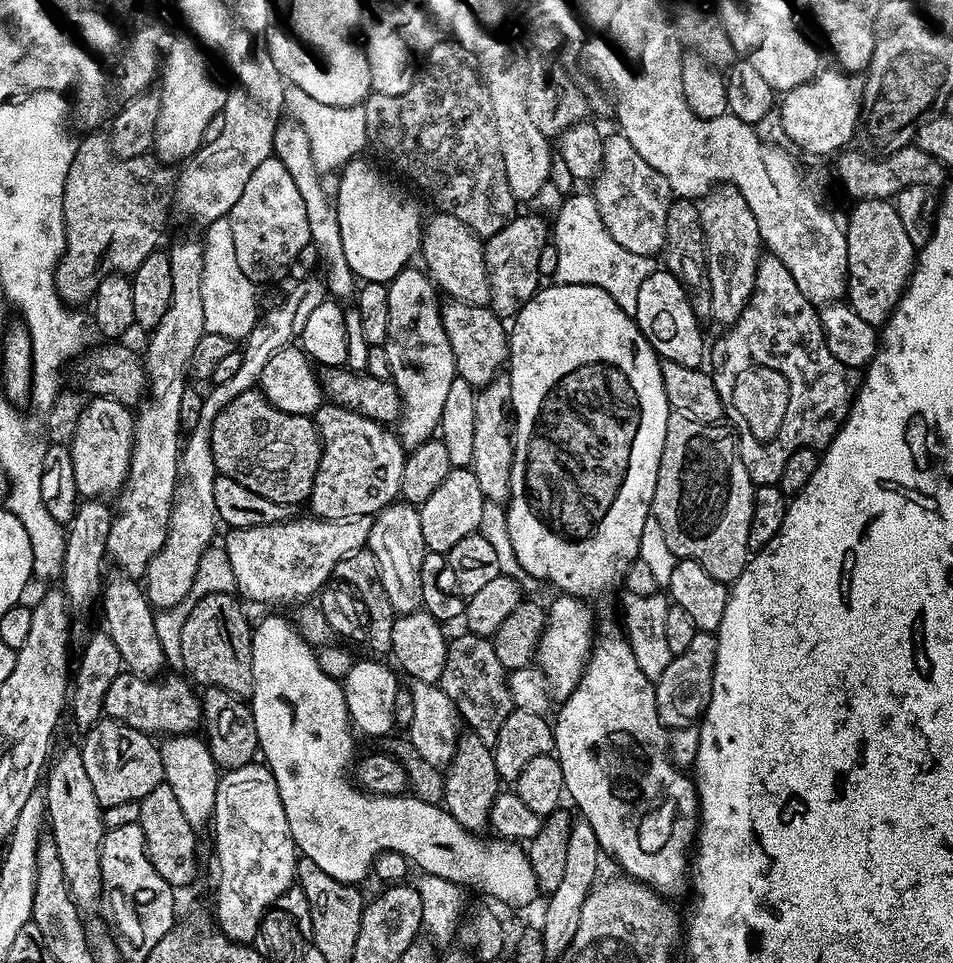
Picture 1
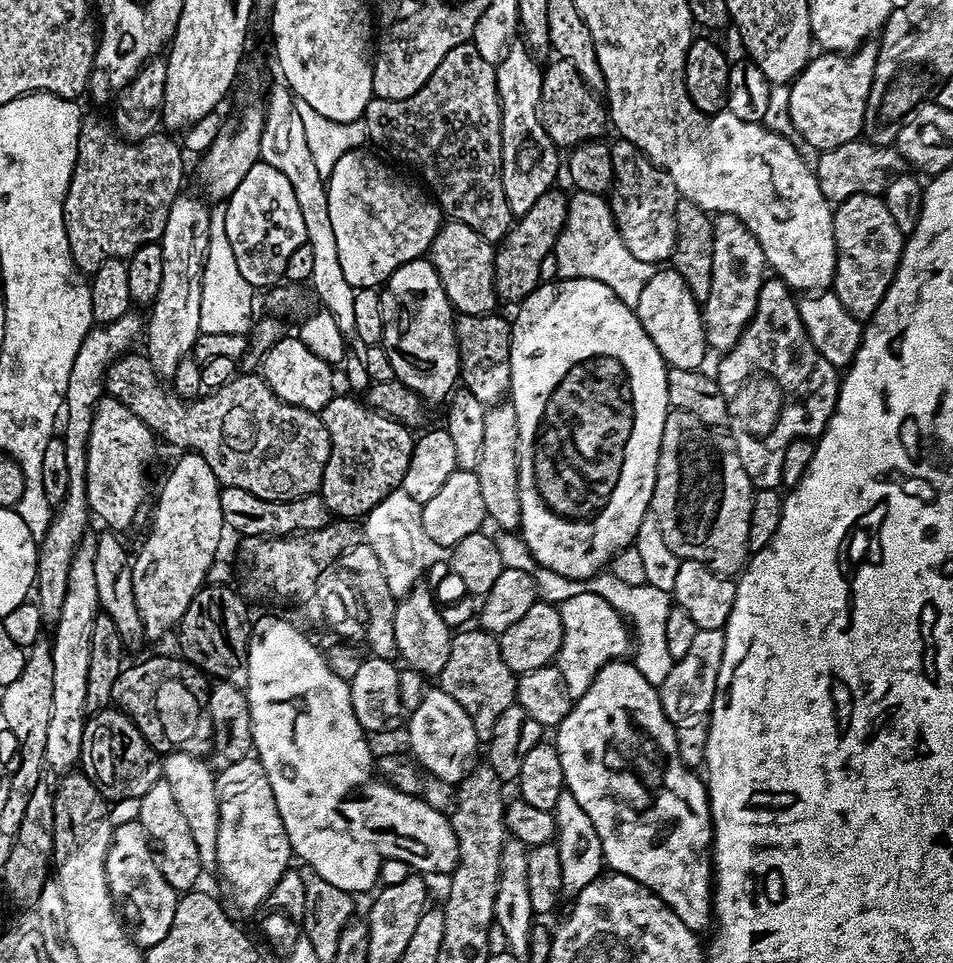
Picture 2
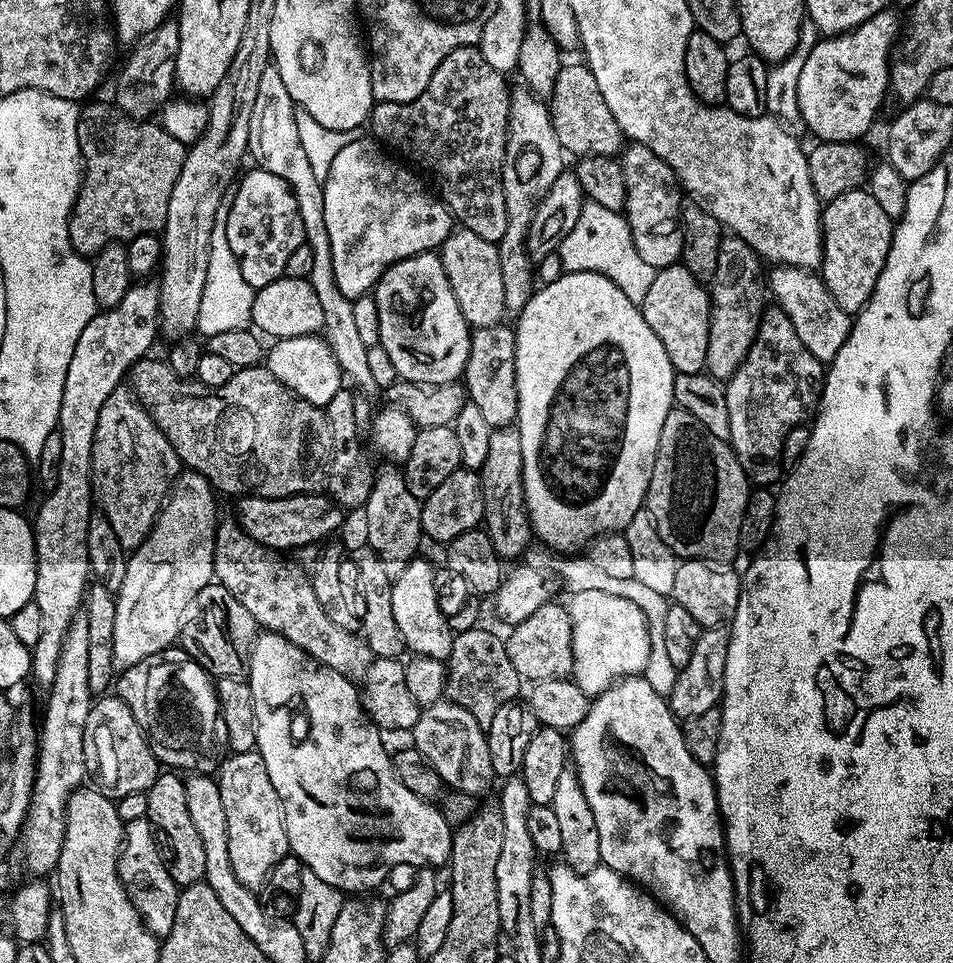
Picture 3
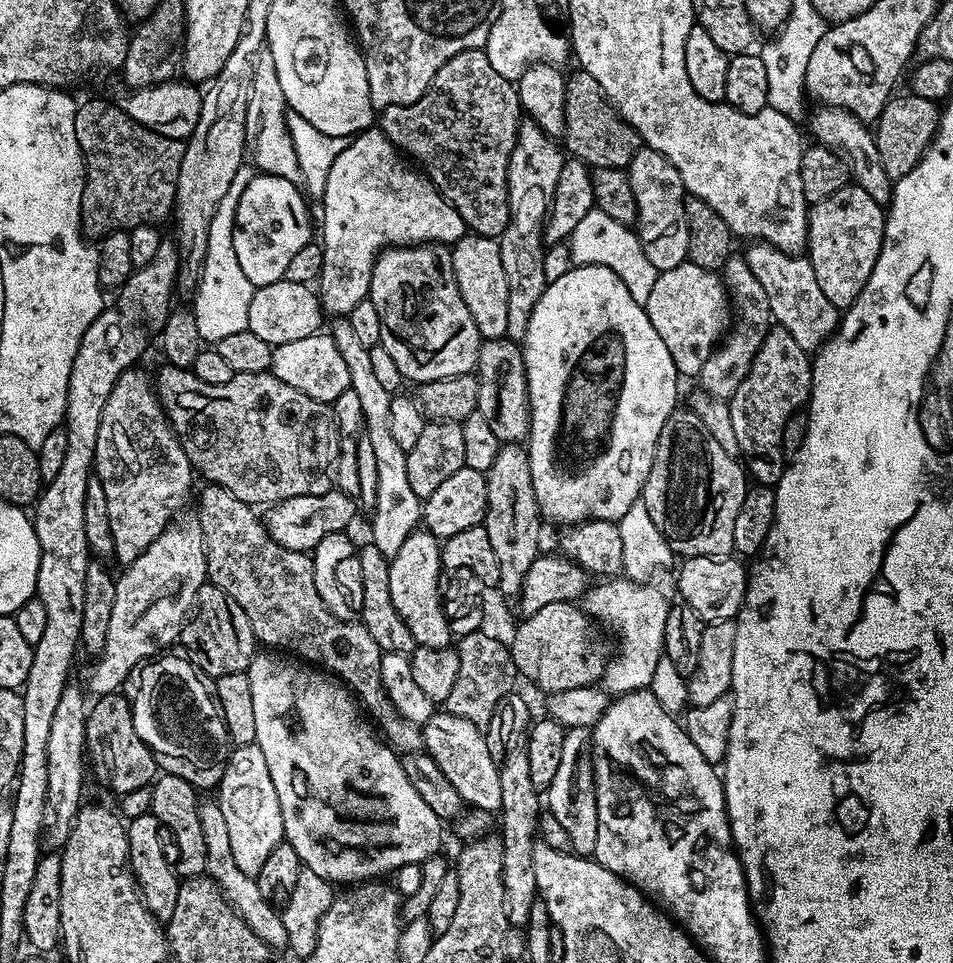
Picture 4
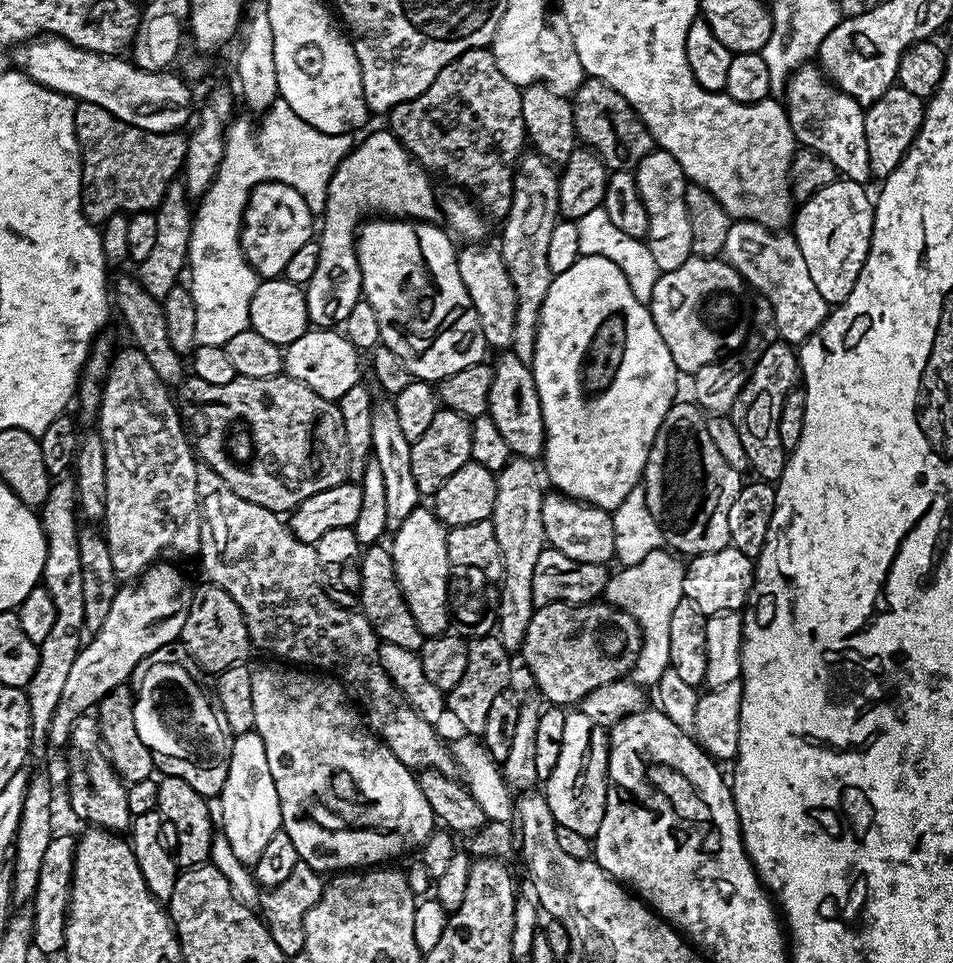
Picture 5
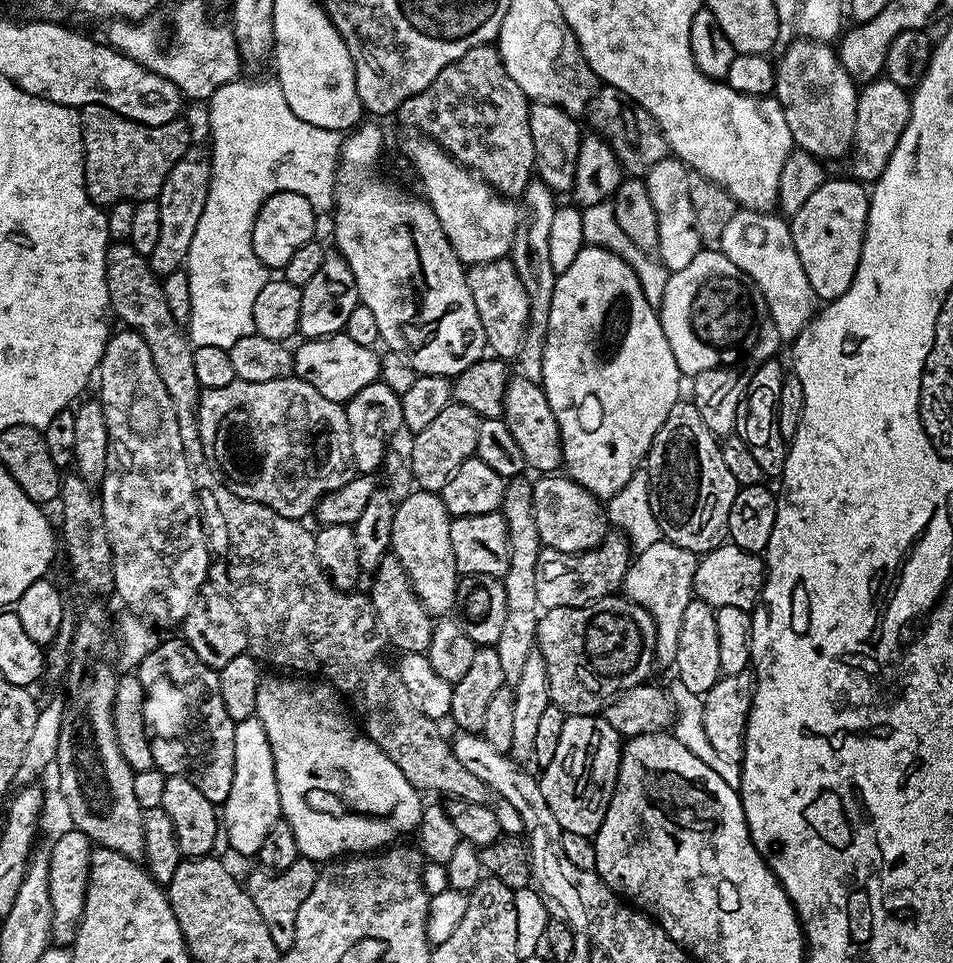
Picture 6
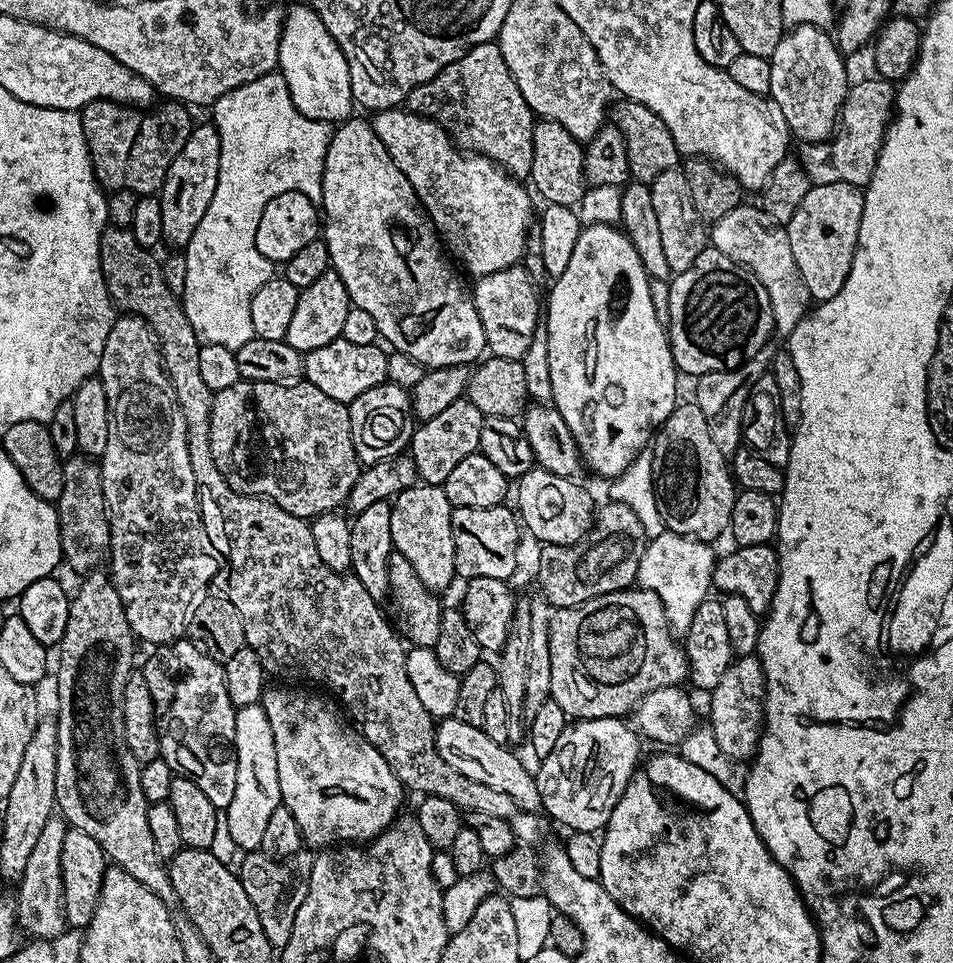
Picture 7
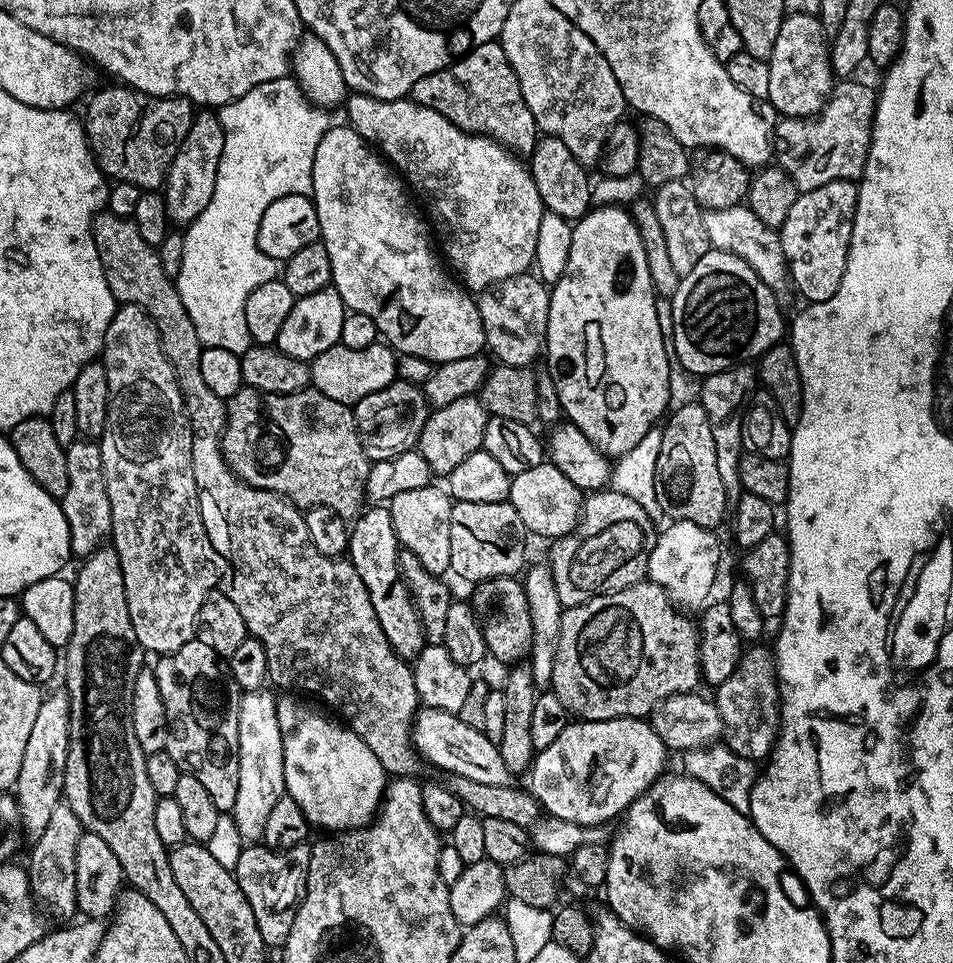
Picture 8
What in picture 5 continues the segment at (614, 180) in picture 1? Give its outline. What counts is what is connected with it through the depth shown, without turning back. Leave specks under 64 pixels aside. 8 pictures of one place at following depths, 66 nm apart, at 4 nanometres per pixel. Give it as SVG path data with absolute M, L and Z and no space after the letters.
M653 150L646 154L638 162L634 171L638 182L638 192L642 194L642 202L650 218L650 230L646 237L650 253L654 254L660 272L678 270L682 262L692 257L690 214L686 206L686 190L690 181L684 175L682 166L678 166L678 158L674 158L674 154L663 150Z

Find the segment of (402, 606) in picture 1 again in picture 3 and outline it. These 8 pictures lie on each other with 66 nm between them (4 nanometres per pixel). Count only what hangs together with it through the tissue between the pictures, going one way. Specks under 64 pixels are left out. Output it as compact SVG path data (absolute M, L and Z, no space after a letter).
M388 468L384 473L377 475L373 482L369 500L362 507L364 520L368 523L367 547L373 548L380 559L389 565L400 566L417 555L416 547L422 541L420 527L421 501L406 490L403 471Z

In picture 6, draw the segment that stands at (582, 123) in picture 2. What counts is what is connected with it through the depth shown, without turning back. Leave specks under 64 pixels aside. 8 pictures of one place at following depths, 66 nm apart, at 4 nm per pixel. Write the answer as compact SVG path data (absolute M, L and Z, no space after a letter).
M605 85L597 91L596 97L589 104L586 118L590 120L591 129L603 136L614 150L621 168L628 176L646 176L654 163L670 154L665 136L653 116L616 87Z

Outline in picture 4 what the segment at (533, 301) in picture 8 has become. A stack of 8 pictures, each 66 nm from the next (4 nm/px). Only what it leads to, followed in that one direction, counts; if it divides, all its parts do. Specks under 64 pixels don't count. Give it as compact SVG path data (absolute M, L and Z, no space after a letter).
M475 234L464 235L459 242L451 245L450 267L454 270L454 283L460 291L460 300L466 302L468 316L474 318L481 341L505 339L507 334L506 273L502 270L499 239Z

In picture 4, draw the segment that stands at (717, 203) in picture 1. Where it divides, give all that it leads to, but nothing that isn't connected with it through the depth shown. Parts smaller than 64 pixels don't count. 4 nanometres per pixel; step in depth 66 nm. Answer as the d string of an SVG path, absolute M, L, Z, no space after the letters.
M733 254L728 257L722 269L722 279L724 287L728 290L730 307L734 313L734 325L725 337L724 343L717 345L705 365L702 366L698 382L701 382L699 385L703 391L728 400L736 392L742 378L749 372L766 334L774 326L774 321L770 302L766 298L766 290L762 290L762 282L754 278L743 255Z

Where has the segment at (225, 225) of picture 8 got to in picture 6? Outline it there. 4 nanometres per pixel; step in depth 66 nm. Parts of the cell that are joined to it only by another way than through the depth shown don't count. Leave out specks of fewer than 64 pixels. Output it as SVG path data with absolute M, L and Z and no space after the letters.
M244 78L234 79L210 97L208 106L208 128L212 131L212 181L186 261L192 307L186 331L189 341L195 346L229 349L238 342L238 338L255 333L254 302L270 279L267 271L256 272L258 261L252 249L252 227L262 202L279 192L293 192L302 194L314 209L331 209L336 200L336 167L342 164L340 148L344 144L345 133L302 122L302 118L290 110L282 94L282 86L275 78L252 80L249 84Z

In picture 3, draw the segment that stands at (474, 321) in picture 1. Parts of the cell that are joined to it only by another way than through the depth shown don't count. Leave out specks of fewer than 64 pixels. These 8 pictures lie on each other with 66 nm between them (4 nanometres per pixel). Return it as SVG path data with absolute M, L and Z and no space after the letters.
M501 322L494 326L471 329L470 354L462 383L467 399L490 422L493 430L516 424L518 414L518 390L516 389L516 329Z

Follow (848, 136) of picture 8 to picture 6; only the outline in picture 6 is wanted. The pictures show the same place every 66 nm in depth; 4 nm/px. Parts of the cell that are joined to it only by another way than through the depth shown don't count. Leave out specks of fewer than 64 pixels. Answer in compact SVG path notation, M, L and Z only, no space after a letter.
M886 78L867 81L859 89L856 99L853 147L848 158L853 179L863 184L873 184L880 180L890 154L897 148L902 130L908 125L911 109L909 93Z

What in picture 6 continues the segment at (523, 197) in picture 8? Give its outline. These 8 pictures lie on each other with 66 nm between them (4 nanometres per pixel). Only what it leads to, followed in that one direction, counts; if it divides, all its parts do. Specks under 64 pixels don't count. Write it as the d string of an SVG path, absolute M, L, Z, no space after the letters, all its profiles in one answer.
M408 134L404 140L404 156L412 163L416 176L420 179L420 188L425 194L429 209L436 215L436 222L444 231L444 237L450 242L453 254L458 257L461 265L485 264L495 260L503 260L512 251L514 234L518 223L518 208L511 199L495 192L485 180L480 179L476 173L453 160L443 148L434 140L419 134Z

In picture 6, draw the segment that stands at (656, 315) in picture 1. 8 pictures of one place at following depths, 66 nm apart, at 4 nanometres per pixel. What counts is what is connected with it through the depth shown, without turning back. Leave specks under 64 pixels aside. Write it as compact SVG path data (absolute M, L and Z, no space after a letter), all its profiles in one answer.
M702 250L697 254L684 269L669 275L666 282L665 293L662 294L661 304L658 309L660 325L666 334L666 342L670 342L670 354L674 354L674 362L678 362L678 370L685 377L696 377L700 371L714 370L715 368L724 366L732 366L737 362L743 361L749 355L752 347L756 342L756 336L759 334L760 322L765 319L766 309L764 307L764 299L762 294L757 292L756 285L744 275L742 270L738 270L738 266L734 266L734 262L730 262L730 258L726 258L723 252L719 250Z

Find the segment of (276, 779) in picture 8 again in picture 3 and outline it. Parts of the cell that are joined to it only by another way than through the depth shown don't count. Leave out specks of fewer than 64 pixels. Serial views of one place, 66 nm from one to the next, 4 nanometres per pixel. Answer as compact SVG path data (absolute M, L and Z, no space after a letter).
M255 750L237 752L229 757L218 769L218 783L222 794L222 810L226 810L230 866L234 866L238 882L256 890L267 880L276 863L289 855L284 815L260 753Z

